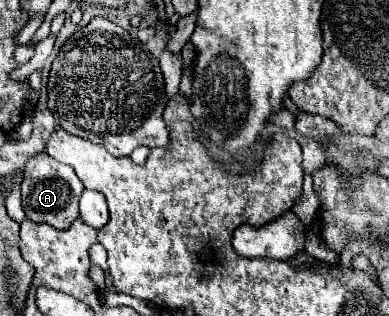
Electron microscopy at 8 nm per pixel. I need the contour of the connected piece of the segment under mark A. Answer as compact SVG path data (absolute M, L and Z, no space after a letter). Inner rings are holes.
M40 153L28 159L20 189L22 189L22 209L26 217L36 223L48 223L56 229L68 229L70 223L78 217L78 199L84 191L84 185L70 165L58 163L48 153Z

